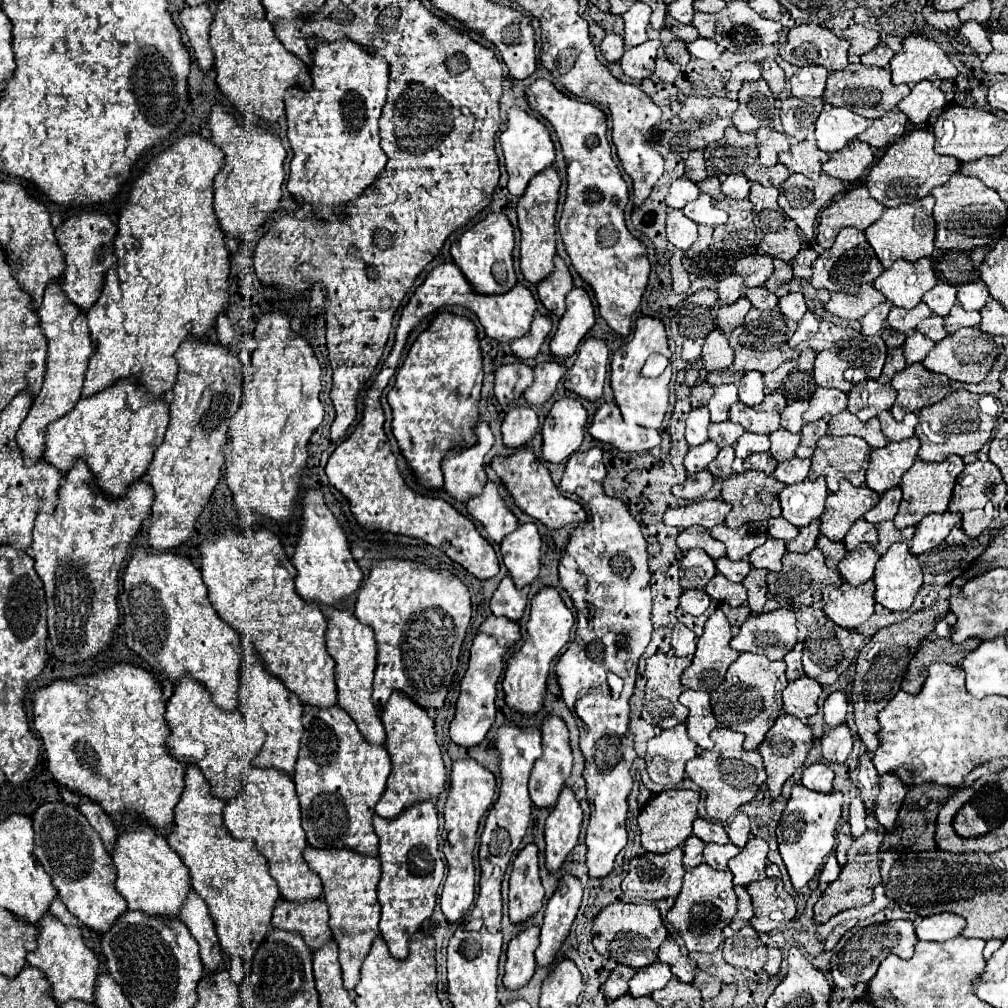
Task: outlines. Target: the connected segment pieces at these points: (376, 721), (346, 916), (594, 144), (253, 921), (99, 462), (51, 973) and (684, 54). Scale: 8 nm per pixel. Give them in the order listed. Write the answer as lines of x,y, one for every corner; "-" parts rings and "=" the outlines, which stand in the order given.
336,610
328,618
326,646
328,646
328,654
336,662
334,674
338,684
338,706
350,714
350,718
358,724
358,730
370,744
382,746
386,742
386,732
384,732
380,714
372,704
372,680
374,680
374,668
376,668
374,632
366,624
360,624
354,614
346,610
=
306,848
304,860
316,872
324,884
324,900
330,912
330,930
332,938
340,950
340,966
344,976
344,988
350,992
356,988
360,980
360,966
370,952
370,946
378,932
380,920
380,904
376,898
376,886
380,880
380,860
364,854
356,854
352,850
316,850
=
536,80
528,90
526,90
526,100
530,110
538,112
544,116
556,130
556,136
562,144
564,160
566,160
566,180
568,180
568,190
566,190
566,202
564,202
564,212
558,222
562,242
566,246
566,254
570,256
572,266
580,274
580,278
594,290
596,302
598,302
598,312
606,320
606,324
620,336
628,336
632,328
632,314
636,312
642,294
648,284
648,274
650,274
650,262
646,258
646,246
636,240
626,224
624,224
624,208
628,204
628,186
618,170
618,166
612,160
612,148
606,140
606,116
600,108
588,102
580,102
576,98
568,98
566,94
558,92
552,82
548,80
=
196,766
186,768
186,788
174,808
174,832
168,834
170,848
180,856
192,874
192,888
208,906
216,926
216,936
222,952
244,960
246,972
256,948
264,942
272,920
272,910
278,894
276,880
268,874
266,860
252,846
236,840
222,822
224,800
210,796
210,784
=
124,378
118,380
114,386
106,388
104,392
98,392
92,398
86,400
78,400
76,410
72,410
68,416
62,416
60,420
56,420
54,424
48,426
46,432
46,452
44,452
44,460
52,466
56,466
62,474
70,472
74,468
74,464
78,460
84,460
90,468
90,472
94,474
96,486
102,492
108,492
110,498
122,498
128,490
128,486
136,480
140,480
154,456
154,450
162,444
164,440
164,432
168,426
168,404
162,400
154,400
144,388
140,388
136,382
=
46,914
38,924
38,950
30,952
26,962
44,972
46,980
50,982
50,992
54,1002
60,1006
68,1000
82,1000
94,1002
96,992
96,976
98,976
98,958
96,954
84,944
80,936
80,928
68,928
52,914
=
672,40
666,48
666,56
670,62
676,62
676,64
686,64
690,60
688,56
688,50
686,50
686,44
680,42
680,40

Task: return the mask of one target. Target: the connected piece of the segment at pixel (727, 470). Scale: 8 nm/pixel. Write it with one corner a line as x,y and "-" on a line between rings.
732,446
722,448
708,466
708,470
714,474
714,478
728,478
732,474
732,460
734,460
734,448

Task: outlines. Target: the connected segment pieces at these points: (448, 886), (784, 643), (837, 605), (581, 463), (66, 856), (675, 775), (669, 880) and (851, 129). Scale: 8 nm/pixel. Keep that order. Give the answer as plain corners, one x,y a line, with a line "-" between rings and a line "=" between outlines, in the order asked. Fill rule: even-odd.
456,760
450,772
450,792
444,808
444,856
448,862
448,874
440,896
440,906
448,922
458,922
474,902
474,846
480,818
492,804
496,794
496,778
490,770
476,760
=
778,608
766,614
750,616
736,636
732,636
730,646
738,652
764,654
770,660
782,660
794,648
796,634
794,612
=
868,580
860,586
842,584
840,588
826,586
822,590
822,612
836,626
856,630
874,614
874,584
=
592,448
588,452
576,452
568,458
560,490
572,494
576,488
586,486
590,482
602,482
606,476
606,468
602,462
602,450
=
48,802
40,806
34,812
32,822
36,832
34,854
52,878
60,900
84,926
98,934
106,934
108,928
116,924
118,916
126,912
126,900
114,888
116,870
98,832
76,808
66,806
64,802
=
678,724
662,730
648,742
646,770
652,782
676,788
684,780
684,766
698,754
698,746
688,738
686,726
=
674,848
668,854
642,854
630,860
630,872
622,880
626,896
660,900
676,898
682,888
684,864
682,848
=
826,106
816,120
816,142
824,152
838,152
850,140
854,140
864,128
868,128
870,120
848,108

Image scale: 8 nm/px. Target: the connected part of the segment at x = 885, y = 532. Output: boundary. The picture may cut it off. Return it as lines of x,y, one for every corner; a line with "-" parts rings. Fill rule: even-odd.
884,522
884,524
878,524
876,526
878,530
878,544
874,548
876,554
884,554
888,546
892,546
894,542
910,542
912,540
912,534
914,534
914,528
904,528
904,530
896,530
894,528
894,522

